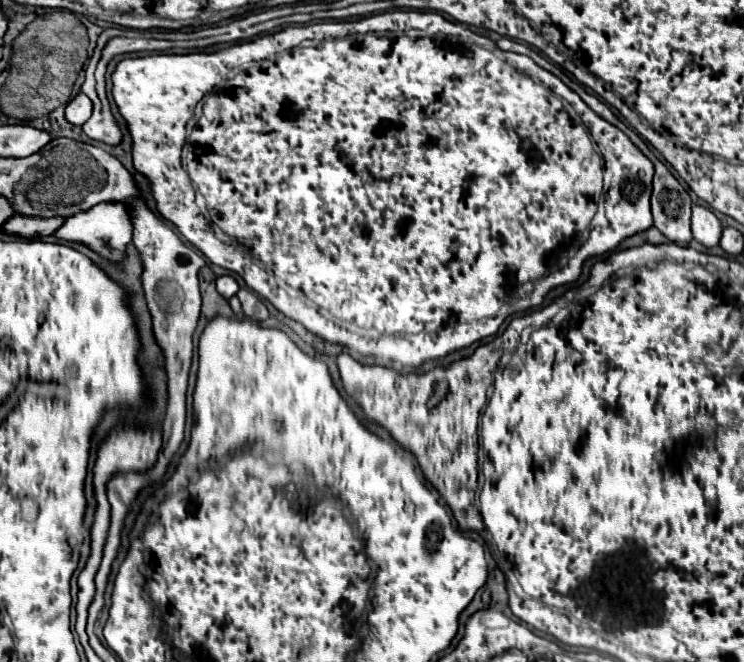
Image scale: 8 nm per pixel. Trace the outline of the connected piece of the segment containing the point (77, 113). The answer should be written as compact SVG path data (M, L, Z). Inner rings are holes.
M79 91L79 93L67 103L65 117L67 117L69 123L73 123L73 125L83 125L83 123L89 119L91 111L93 111L91 99L89 99L83 91Z

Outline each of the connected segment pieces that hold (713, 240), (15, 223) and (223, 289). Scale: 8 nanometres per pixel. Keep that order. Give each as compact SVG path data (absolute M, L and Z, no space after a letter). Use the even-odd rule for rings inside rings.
M701 205L693 207L691 229L693 229L693 237L705 247L715 247L719 243L721 223L707 207L701 207Z
M13 215L13 219L9 219L3 225L3 231L19 235L19 237L43 237L43 235L55 233L63 223L65 219L61 217L29 219L29 215Z
M221 275L221 277L217 279L217 291L219 291L225 299L229 299L229 297L237 295L239 285L237 285L237 281L235 281L231 275Z

